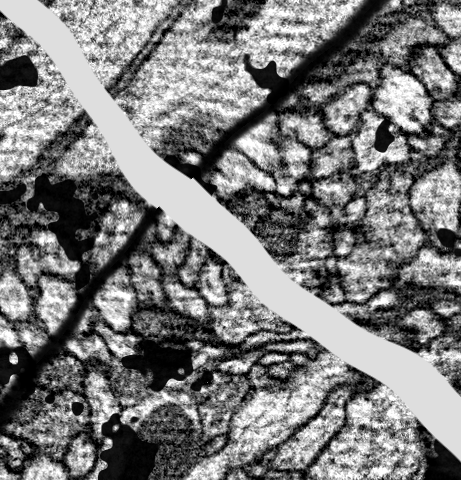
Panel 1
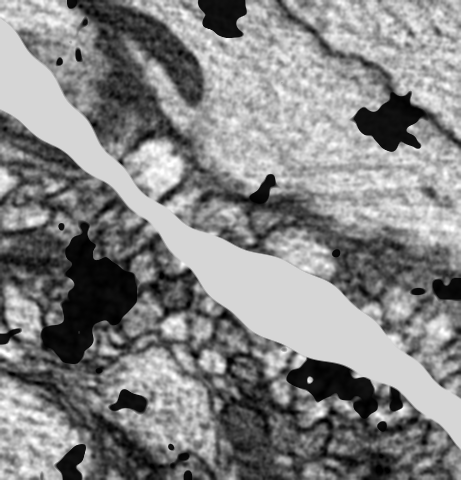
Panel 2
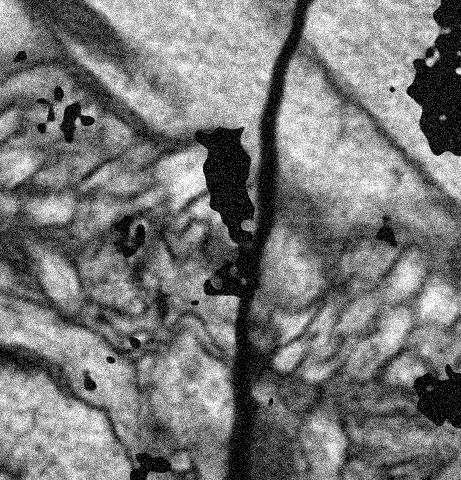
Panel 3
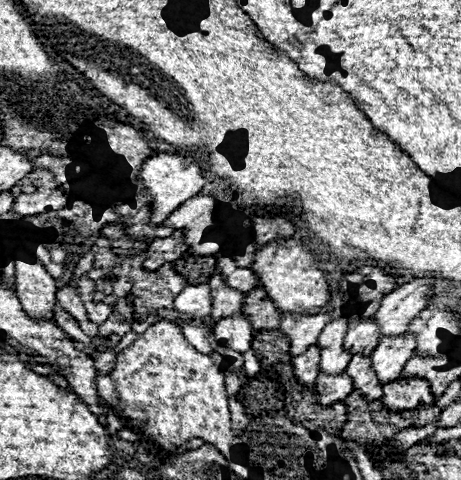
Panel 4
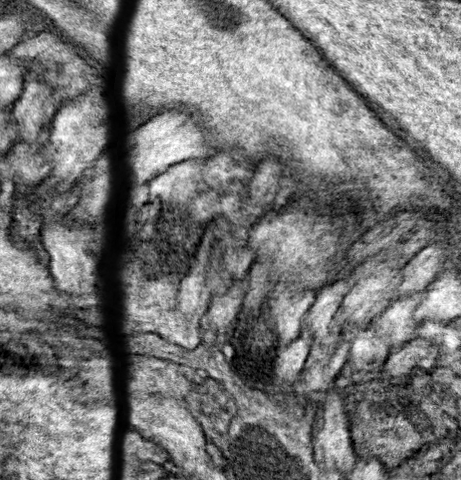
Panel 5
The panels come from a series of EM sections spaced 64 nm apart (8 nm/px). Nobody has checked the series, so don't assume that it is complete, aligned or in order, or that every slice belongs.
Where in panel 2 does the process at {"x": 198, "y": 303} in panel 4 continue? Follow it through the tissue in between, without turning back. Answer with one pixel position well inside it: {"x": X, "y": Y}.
{"x": 174, "y": 328}

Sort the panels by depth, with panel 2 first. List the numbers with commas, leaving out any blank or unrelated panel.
2, 4, 3, 5, 1

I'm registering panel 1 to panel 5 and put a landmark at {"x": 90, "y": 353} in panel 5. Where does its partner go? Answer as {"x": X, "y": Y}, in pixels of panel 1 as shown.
{"x": 413, "y": 324}

